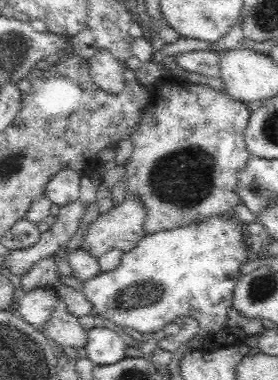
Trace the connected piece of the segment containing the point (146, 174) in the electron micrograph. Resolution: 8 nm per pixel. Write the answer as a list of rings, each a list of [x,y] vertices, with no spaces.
[[[185,79],[167,81],[148,103],[136,130],[130,135],[133,151],[123,164],[125,168],[126,196],[137,198],[143,208],[143,230],[146,235],[161,233],[161,230],[181,229],[195,225],[195,221],[211,216],[235,217],[239,214],[235,206],[242,203],[238,195],[238,173],[246,166],[251,156],[245,132],[250,120],[250,112],[243,102],[220,90],[191,85]]]

